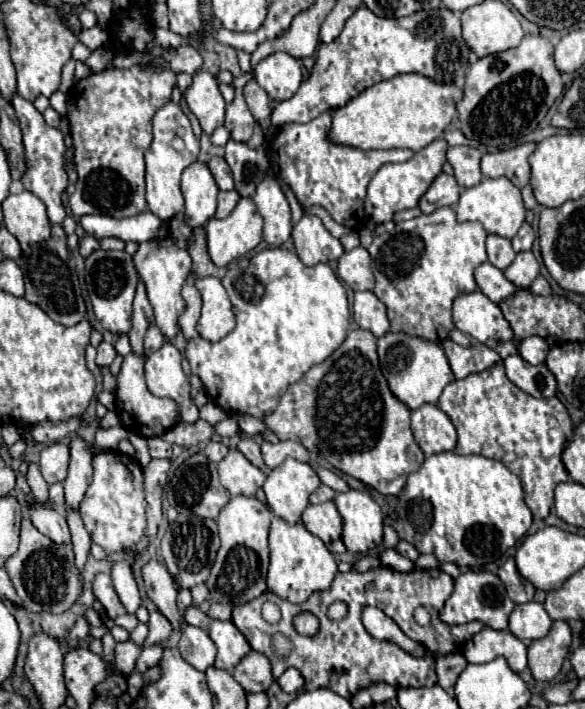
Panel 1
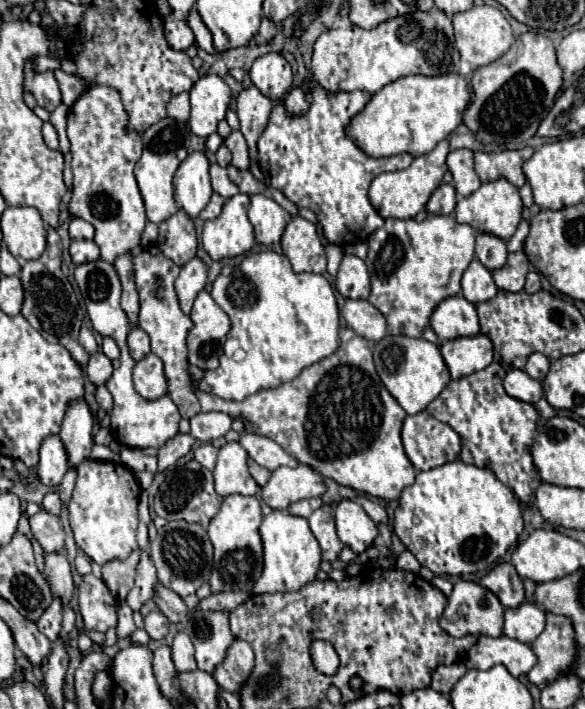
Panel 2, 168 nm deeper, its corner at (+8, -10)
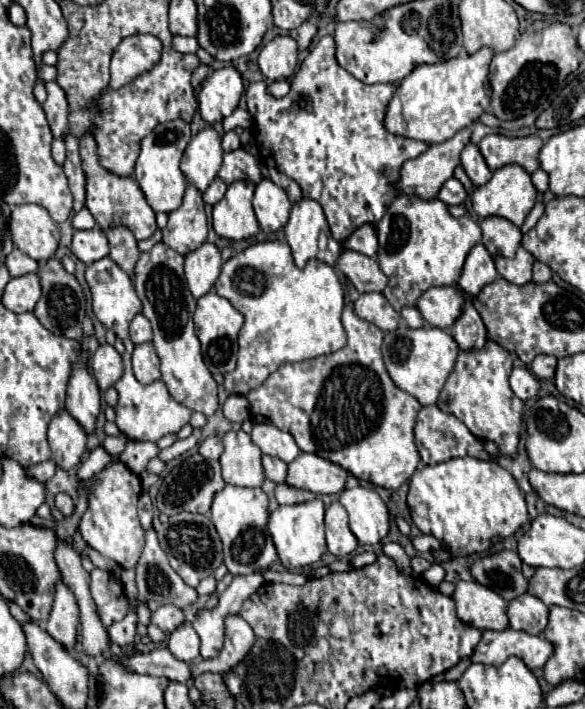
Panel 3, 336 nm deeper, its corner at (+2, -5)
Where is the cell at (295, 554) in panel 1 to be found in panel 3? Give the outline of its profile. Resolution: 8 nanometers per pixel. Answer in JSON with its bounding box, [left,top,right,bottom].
[268,497,326,569]

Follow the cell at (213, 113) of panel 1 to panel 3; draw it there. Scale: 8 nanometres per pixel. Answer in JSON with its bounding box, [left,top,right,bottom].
[198,65,244,123]

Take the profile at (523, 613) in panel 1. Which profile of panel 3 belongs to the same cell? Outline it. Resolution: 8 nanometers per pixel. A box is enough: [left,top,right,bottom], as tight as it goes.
[508,593,548,635]

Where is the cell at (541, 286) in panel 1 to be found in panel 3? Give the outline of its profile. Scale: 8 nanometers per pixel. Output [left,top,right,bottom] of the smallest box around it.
[532,261,552,283]

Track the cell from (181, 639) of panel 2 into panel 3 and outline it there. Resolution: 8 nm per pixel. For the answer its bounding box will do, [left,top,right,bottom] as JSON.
[168,623,200,663]

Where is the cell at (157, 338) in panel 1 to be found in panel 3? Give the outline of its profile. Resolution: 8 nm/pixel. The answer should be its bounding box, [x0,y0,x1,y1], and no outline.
[130,313,152,345]

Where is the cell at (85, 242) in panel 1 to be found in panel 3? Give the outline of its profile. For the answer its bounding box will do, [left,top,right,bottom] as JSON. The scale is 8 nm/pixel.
[72,227,108,263]

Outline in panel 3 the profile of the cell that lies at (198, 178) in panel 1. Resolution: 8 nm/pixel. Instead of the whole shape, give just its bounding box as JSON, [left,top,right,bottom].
[180,127,222,191]

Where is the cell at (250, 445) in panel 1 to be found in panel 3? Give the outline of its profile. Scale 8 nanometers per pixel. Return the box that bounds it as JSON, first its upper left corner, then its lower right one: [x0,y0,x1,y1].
[262,455,288,483]

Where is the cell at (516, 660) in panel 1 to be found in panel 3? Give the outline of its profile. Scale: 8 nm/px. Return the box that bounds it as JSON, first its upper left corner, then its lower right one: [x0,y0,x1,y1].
[472,629,554,669]

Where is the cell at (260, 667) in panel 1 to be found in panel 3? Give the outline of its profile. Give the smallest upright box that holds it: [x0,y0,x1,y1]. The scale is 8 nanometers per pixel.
[186,615,254,689]

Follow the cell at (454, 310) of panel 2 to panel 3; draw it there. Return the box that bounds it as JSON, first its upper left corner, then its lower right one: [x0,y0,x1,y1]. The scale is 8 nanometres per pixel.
[416,285,462,329]

